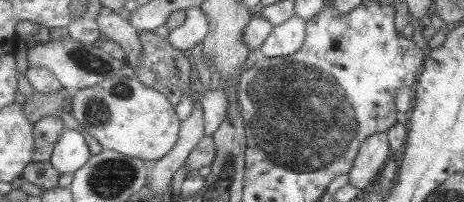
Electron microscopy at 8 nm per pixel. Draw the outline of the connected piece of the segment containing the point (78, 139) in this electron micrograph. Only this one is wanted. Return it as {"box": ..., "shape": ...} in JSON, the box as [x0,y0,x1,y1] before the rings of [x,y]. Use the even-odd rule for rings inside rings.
{"box":[50,128,90,175],"shape":[[[65,128],[54,147],[50,161],[63,175],[81,169],[90,157],[90,148],[82,132]]]}

